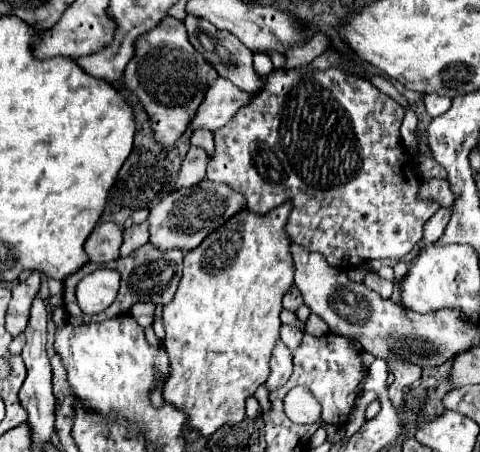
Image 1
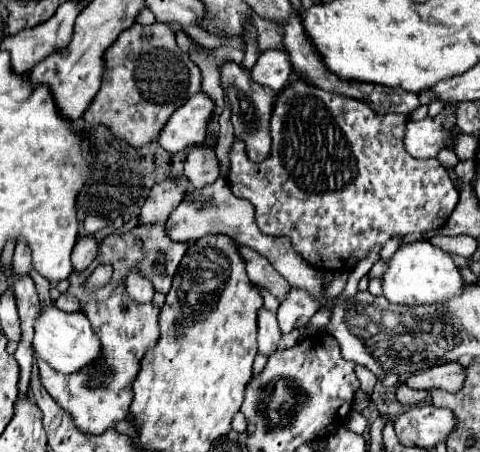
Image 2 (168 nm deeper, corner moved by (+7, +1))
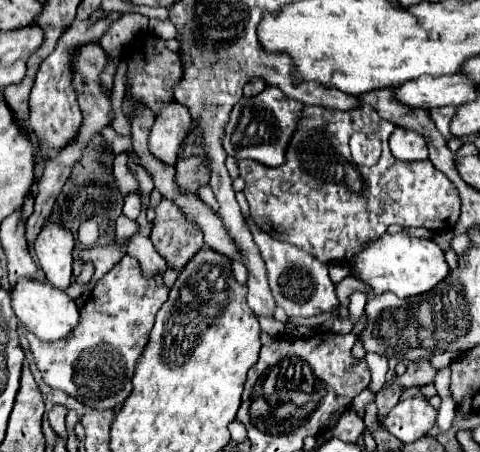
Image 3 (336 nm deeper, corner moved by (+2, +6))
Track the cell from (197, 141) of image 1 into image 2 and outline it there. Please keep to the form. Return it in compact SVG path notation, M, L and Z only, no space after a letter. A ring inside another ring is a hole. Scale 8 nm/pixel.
M195 145L185 159L185 173L193 187L203 187L219 177L219 163L213 147Z

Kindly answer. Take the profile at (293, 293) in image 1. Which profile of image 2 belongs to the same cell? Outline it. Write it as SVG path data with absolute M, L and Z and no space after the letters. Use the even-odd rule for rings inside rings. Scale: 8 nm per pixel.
M241 245L239 251L241 251L241 255L243 255L245 263L247 263L247 275L249 275L249 279L251 279L253 283L263 285L263 287L265 287L267 291L271 291L279 301L285 299L285 293L289 291L291 285L271 267L271 263L269 263L265 257L261 257L259 253L255 253L253 249L245 247L245 245Z

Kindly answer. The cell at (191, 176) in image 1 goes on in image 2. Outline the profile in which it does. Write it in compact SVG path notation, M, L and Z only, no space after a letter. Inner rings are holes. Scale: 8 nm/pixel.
M185 175L167 177L165 181L153 185L145 205L139 213L139 225L153 225L163 223L167 215L179 205L183 195L191 189L191 183Z

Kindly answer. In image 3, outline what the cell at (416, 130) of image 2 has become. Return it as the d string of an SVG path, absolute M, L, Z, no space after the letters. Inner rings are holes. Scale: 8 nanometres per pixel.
M396 128L390 136L390 152L394 158L402 162L414 162L414 160L426 160L428 148L420 134L404 128Z

